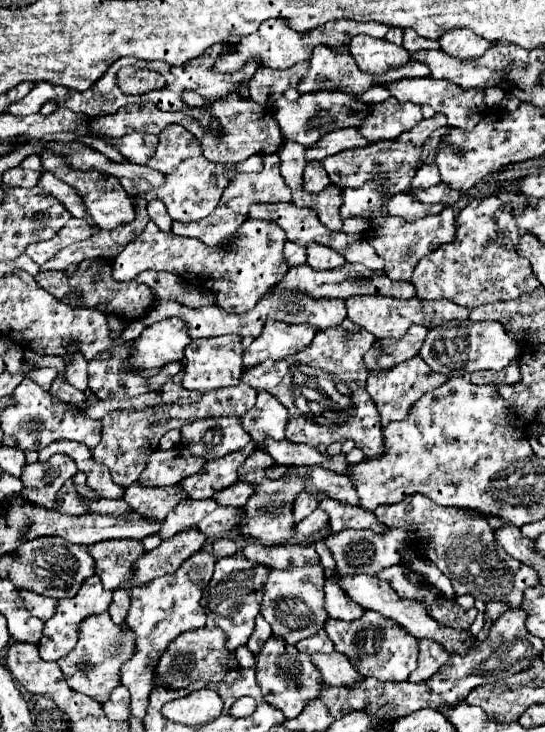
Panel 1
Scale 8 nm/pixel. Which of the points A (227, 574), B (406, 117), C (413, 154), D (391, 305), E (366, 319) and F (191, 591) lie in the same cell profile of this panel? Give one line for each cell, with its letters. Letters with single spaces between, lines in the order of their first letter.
A
B
C
D E
F

